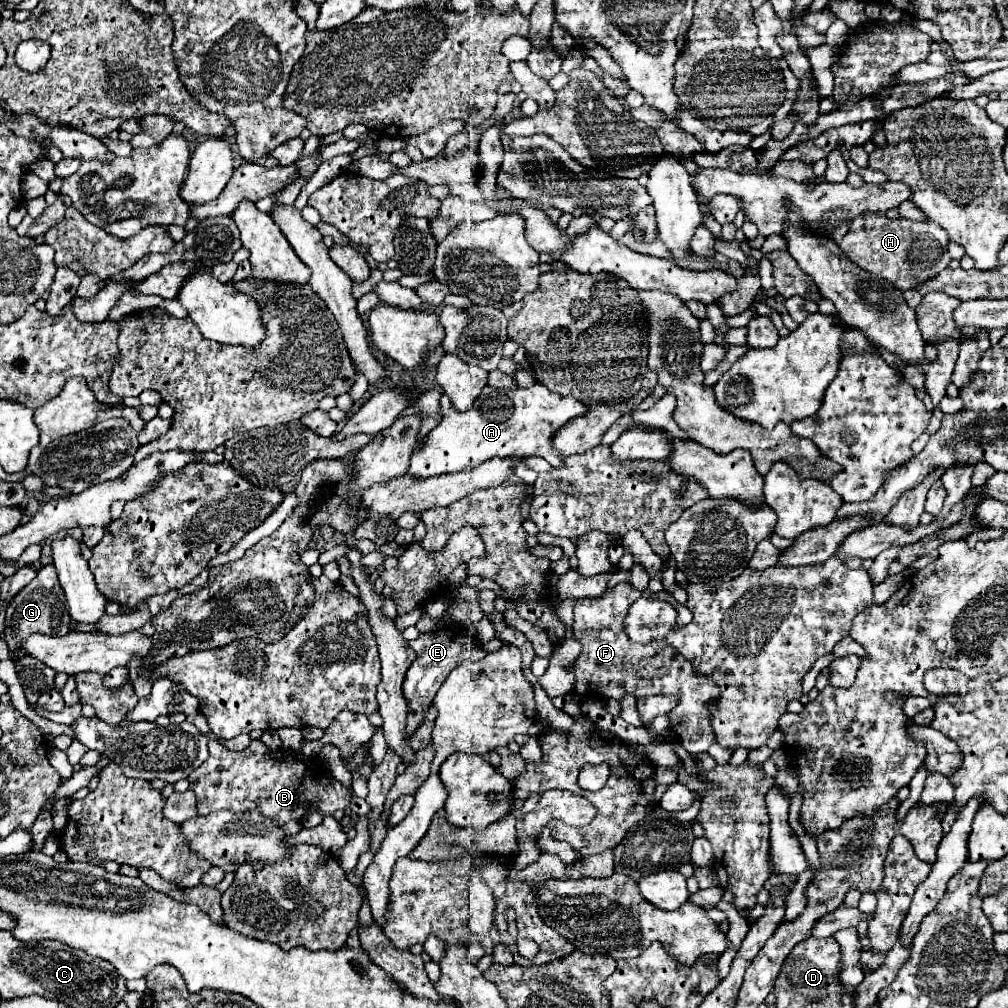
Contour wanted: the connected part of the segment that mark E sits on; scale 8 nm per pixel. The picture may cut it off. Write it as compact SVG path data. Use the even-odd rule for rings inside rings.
M441 626L433 632L423 632L423 634L419 634L419 638L415 638L407 644L417 654L417 658L409 666L409 670L405 674L405 680L403 680L403 696L405 696L407 706L409 706L405 734L409 738L421 726L421 722L425 720L425 716L417 716L417 714L429 710L429 706L433 702L433 696L437 694L439 686L445 682L447 674L465 660L481 660L487 652L483 650L483 644L475 636L453 636L451 626Z

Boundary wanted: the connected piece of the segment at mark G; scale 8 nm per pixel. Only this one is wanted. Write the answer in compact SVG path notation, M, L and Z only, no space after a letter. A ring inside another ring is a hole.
M45 564L35 580L27 584L9 604L5 612L5 640L11 652L17 644L31 634L47 634L47 636L65 636L69 632L69 618L67 618L67 602L63 602L63 590L57 580L57 570L53 564Z

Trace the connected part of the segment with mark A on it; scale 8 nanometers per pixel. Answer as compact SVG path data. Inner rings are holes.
M533 384L529 388L497 389L486 386L473 406L465 412L455 410L449 398L441 396L443 418L439 424L413 448L411 464L407 476L429 478L451 472L461 472L477 466L493 456L499 458L527 458L543 456L553 468L559 468L563 460L555 450L551 450L551 434L559 430L571 418L583 416L587 408L571 398L549 392L543 384Z

